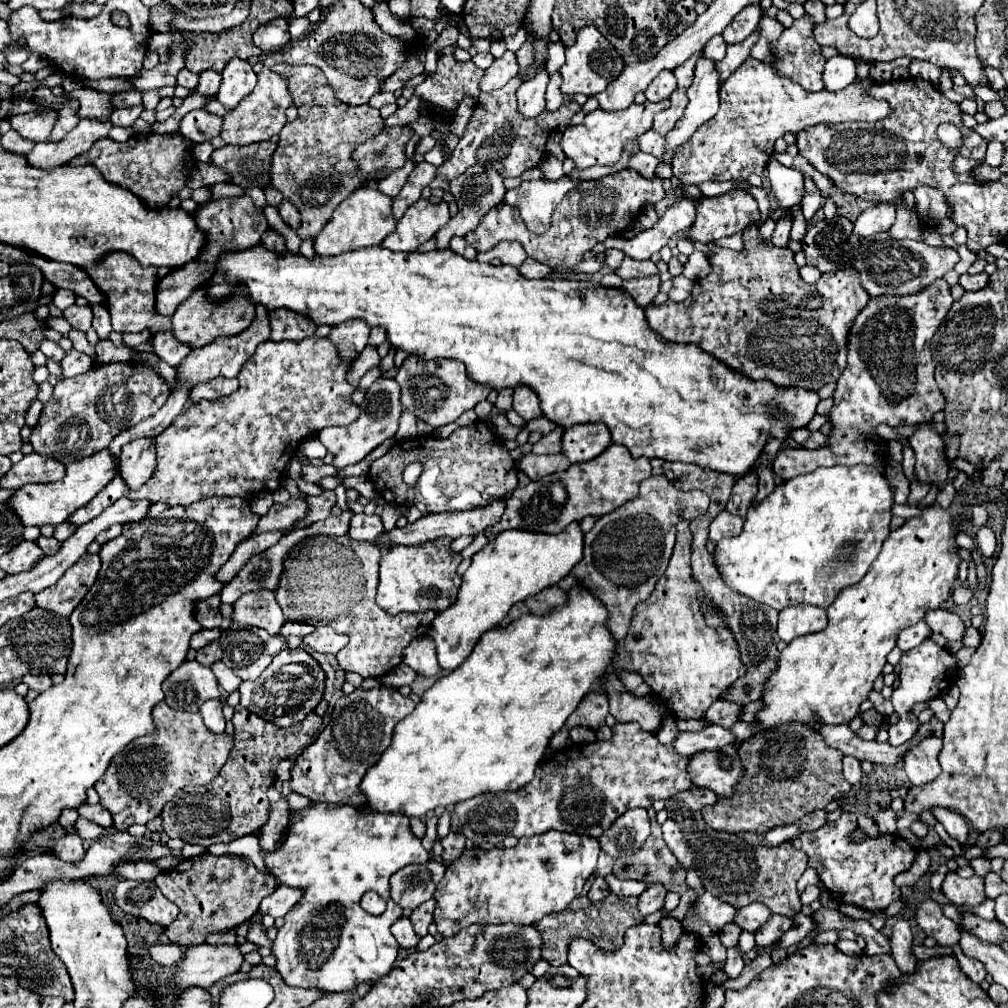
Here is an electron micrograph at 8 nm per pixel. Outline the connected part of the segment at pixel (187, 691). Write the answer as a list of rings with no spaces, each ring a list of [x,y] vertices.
[[[185,661],[163,681],[165,703],[179,711],[199,711],[201,703],[219,699],[219,685],[209,667]]]

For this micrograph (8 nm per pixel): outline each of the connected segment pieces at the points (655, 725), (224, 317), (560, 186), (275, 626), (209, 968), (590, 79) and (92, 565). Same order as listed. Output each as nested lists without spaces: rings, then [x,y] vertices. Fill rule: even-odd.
[[[609,671],[603,679],[605,679],[607,697],[611,703],[611,715],[621,723],[635,721],[641,725],[643,731],[657,733],[657,729],[661,727],[661,717],[663,717],[661,701],[657,703],[657,699],[649,695],[647,697],[629,695],[613,671]]]
[[[193,291],[193,295],[177,307],[173,313],[173,335],[179,343],[185,343],[189,347],[203,347],[215,341],[221,335],[237,335],[243,329],[251,325],[255,317],[255,307],[249,303],[249,295],[245,291],[237,291],[229,301],[223,303],[209,303],[203,291]]]
[[[561,177],[557,181],[523,181],[517,189],[505,193],[505,203],[519,209],[531,233],[541,235],[549,229],[555,205],[563,199],[569,189],[577,187],[577,183],[579,181],[569,177]]]
[[[267,589],[257,593],[245,593],[235,605],[235,621],[241,625],[251,625],[265,629],[269,635],[279,635],[281,627],[285,625],[283,611],[275,601],[275,595]]]
[[[193,945],[187,949],[183,963],[177,967],[175,983],[183,989],[199,985],[211,987],[215,981],[237,973],[243,963],[239,945]]]
[[[589,25],[589,27],[583,27],[579,33],[577,33],[577,41],[565,49],[565,55],[567,55],[567,61],[565,65],[561,67],[561,77],[563,77],[563,83],[561,83],[561,93],[565,95],[575,95],[575,93],[585,93],[587,97],[589,95],[597,95],[601,91],[605,91],[605,87],[623,71],[625,63],[621,59],[621,55],[617,53],[617,49],[597,31],[597,27]]]
[[[85,553],[73,567],[65,571],[65,575],[55,585],[35,595],[37,607],[43,607],[47,611],[53,611],[65,617],[71,615],[73,609],[81,603],[81,599],[87,595],[87,591],[95,583],[99,565],[101,565],[99,555]]]

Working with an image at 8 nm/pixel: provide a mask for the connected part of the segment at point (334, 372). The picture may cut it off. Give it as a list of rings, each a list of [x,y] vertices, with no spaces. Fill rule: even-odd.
[[[307,337],[301,343],[291,343],[291,341],[265,341],[257,347],[255,355],[243,365],[241,373],[239,373],[239,389],[233,391],[233,395],[227,395],[225,399],[215,399],[215,401],[201,401],[201,403],[189,403],[189,407],[161,433],[157,435],[157,467],[153,477],[137,491],[131,491],[127,497],[129,499],[149,499],[151,503],[167,503],[167,505],[191,505],[195,501],[207,499],[207,497],[245,497],[245,495],[257,495],[263,491],[275,491],[279,485],[263,485],[269,481],[277,481],[285,471],[287,463],[293,459],[291,455],[297,453],[297,447],[301,445],[303,439],[307,439],[309,435],[319,433],[323,427],[327,425],[349,425],[359,417],[359,407],[351,403],[351,393],[355,391],[347,381],[345,375],[349,371],[349,363],[343,363],[337,357],[337,349],[333,347],[333,343],[329,343],[329,339],[319,339],[319,337]]]

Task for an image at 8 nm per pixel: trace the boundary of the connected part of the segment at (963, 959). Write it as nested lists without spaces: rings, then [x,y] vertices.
[[[959,945],[953,947],[953,955],[955,955],[955,959],[959,961],[961,971],[963,971],[969,979],[973,979],[975,983],[981,983],[981,981],[985,979],[987,971],[985,971],[985,965],[983,965],[981,961],[977,961],[977,959],[969,959],[967,955],[963,955],[963,951],[961,951]]]

